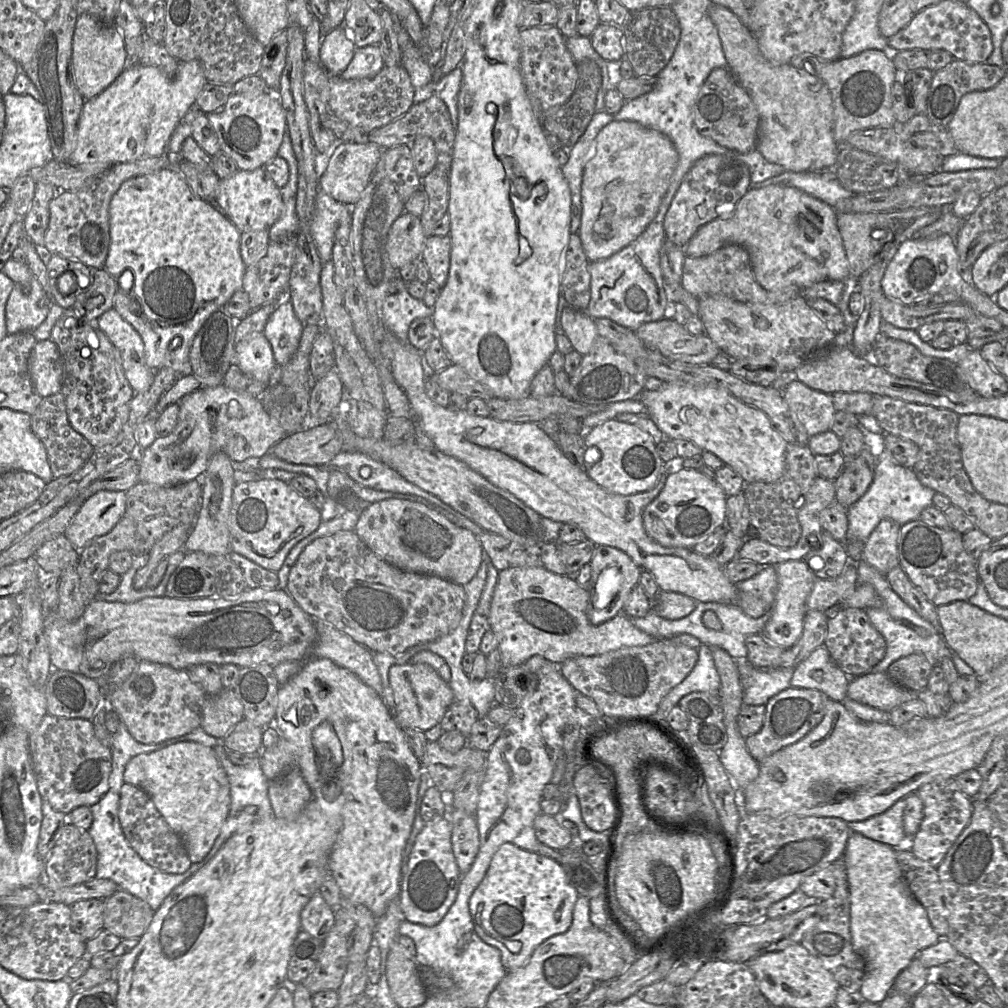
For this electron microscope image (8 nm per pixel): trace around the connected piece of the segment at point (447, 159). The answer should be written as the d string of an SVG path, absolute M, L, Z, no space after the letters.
M434 94L425 100L414 103L411 106L411 108L408 110L408 112L402 115L401 117L393 120L392 122L388 123L387 125L381 128L375 129L372 132L370 132L368 134L368 141L376 143L382 149L388 149L398 145L411 145L416 140L416 138L422 136L428 136L434 141L435 144L435 148L437 152L436 166L439 166L442 170L447 172L450 178L450 169L451 169L453 153L454 153L455 135L456 135L456 130L452 125L450 113L446 104L444 103L443 100L441 100L438 94Z

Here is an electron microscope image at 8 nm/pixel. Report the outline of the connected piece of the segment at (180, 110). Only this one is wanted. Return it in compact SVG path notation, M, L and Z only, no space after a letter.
M197 60L179 61L172 79L157 67L129 64L104 92L84 103L69 163L102 163L112 167L141 158L163 156L174 130L196 104L207 83L203 67Z

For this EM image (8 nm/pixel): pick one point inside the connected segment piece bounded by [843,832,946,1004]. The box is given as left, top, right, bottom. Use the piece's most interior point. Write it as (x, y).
(888, 925)

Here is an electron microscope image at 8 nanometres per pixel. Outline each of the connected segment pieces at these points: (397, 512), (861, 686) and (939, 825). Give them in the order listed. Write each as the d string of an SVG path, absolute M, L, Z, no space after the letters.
M390 498L367 505L355 532L380 559L407 572L436 575L464 586L477 574L484 551L476 535L419 502Z
M868 673L850 680L847 697L889 713L895 707L917 698L917 693L894 682L887 673Z
M955 778L938 779L920 787L916 794L923 803L923 819L912 838L913 854L938 868L958 836L967 827L972 816L972 799L966 796Z

